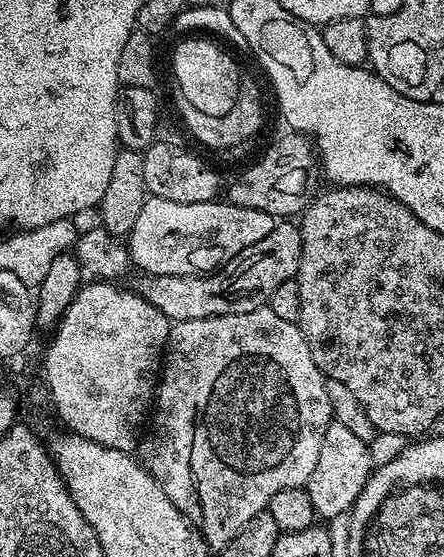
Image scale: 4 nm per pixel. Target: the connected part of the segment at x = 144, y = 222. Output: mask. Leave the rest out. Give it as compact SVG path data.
M156 196L147 198L141 206L137 220L133 223L130 235L125 240L127 248L130 249L132 265L140 273L148 276L161 274L202 276L214 272L216 268L222 268L237 254L241 254L241 250L253 246L253 242L261 242L261 238L265 238L265 234L269 234L269 230L273 230L276 226L276 217L270 216L265 210L253 210L230 202L219 203L218 199L209 202L178 204Z

